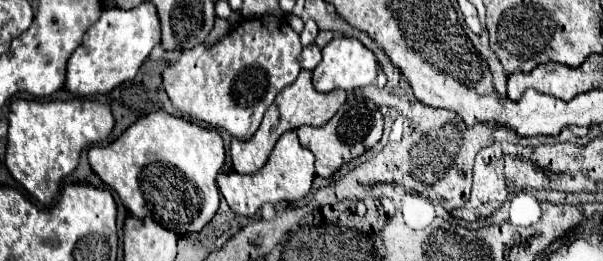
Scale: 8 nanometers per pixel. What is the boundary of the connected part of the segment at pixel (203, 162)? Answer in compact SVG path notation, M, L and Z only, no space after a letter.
M155 110L131 124L131 128L127 128L127 132L123 132L123 136L119 136L115 142L91 148L89 162L95 174L119 194L125 208L133 216L145 218L153 214L153 220L157 224L173 230L177 236L199 232L219 208L219 190L215 186L215 176L225 162L225 148L217 128L205 128L185 118L171 116L165 110Z

